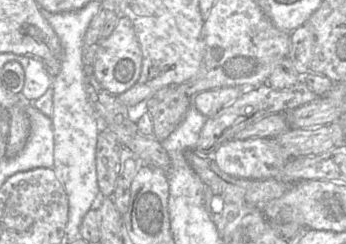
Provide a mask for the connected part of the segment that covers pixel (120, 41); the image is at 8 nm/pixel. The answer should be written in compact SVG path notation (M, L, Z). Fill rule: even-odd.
M119 16L111 35L106 39L99 40L97 44L94 76L104 89L118 96L136 84L142 71L142 50L130 19L126 16Z

